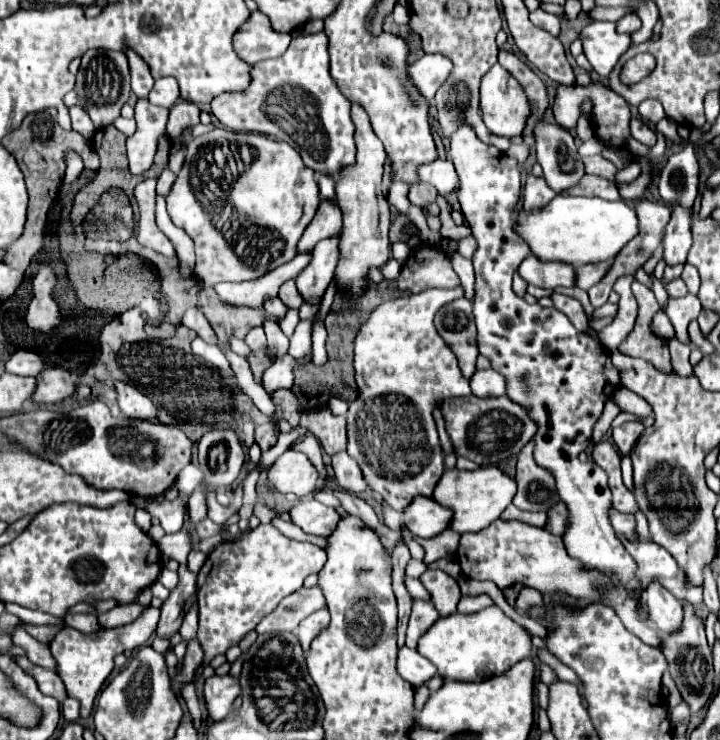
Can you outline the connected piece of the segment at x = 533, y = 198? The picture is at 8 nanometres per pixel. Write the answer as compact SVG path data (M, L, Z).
M532 174L528 176L526 186L524 186L524 208L526 210L544 208L554 196L556 196L554 190L546 184L544 178L534 178Z

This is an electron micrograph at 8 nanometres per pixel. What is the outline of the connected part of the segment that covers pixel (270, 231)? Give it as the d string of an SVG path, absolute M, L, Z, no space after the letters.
M216 128L204 136L192 138L186 146L186 162L166 204L172 222L186 230L196 244L194 276L202 286L214 286L218 282L256 280L292 260L296 256L296 244L320 204L320 194L314 170L304 166L302 158L290 144L262 134Z

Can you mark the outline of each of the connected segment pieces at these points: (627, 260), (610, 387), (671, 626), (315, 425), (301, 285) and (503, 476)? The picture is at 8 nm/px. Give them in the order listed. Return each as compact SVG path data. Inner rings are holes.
M640 200L638 206L636 206L636 212L638 212L638 220L640 220L640 234L632 240L632 244L626 244L626 248L622 248L622 252L618 252L618 256L614 258L614 268L610 268L606 280L602 280L602 284L596 284L596 288L590 288L588 294L590 294L590 302L594 308L600 308L606 304L610 292L612 292L612 286L614 282L620 278L620 276L634 276L642 266L644 262L654 254L654 250L662 244L662 234L664 234L664 228L666 224L670 222L670 206L666 204L660 204L660 202L648 202L648 200Z
M462 124L450 136L450 142L450 160L460 178L456 196L478 240L478 252L474 254L474 316L480 354L488 356L492 368L506 376L508 398L528 406L530 416L538 420L534 458L554 472L558 494L570 510L568 528L564 532L566 550L584 566L608 572L616 584L630 586L636 568L608 518L612 494L606 472L596 464L582 464L578 458L592 440L592 428L602 416L604 402L620 388L620 370L612 364L610 352L588 332L576 330L566 314L556 308L528 304L512 292L508 274L514 274L520 262L532 252L514 230L516 204L522 190L518 162L498 152L494 146L482 144L468 124Z
M650 584L650 588L644 592L644 602L650 620L662 636L670 636L682 628L684 608L670 592L666 592L666 588L660 584Z
M328 408L304 412L300 418L300 426L304 426L320 440L328 456L346 450L346 420L342 416L334 416Z
M340 236L320 240L312 252L312 264L308 264L308 268L304 268L304 272L296 278L296 288L308 304L322 300L322 294L328 288L340 260L338 244Z
M482 466L474 472L446 470L442 480L438 482L438 488L434 490L434 500L438 500L438 504L454 508L454 520L450 528L462 534L462 532L480 532L494 520L498 520L500 514L506 510L506 506L512 504L514 494L516 494L516 480L510 474L502 472L498 466Z

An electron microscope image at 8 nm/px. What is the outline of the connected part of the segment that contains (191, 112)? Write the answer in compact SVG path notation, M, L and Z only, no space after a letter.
M178 101L170 110L166 125L166 134L174 139L188 128L200 123L200 109L194 103Z

